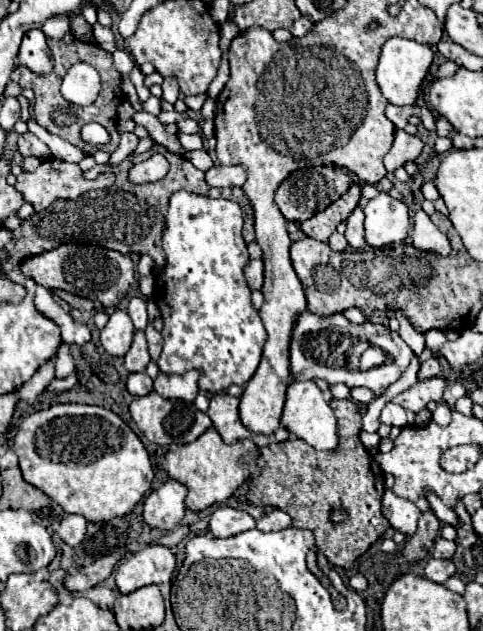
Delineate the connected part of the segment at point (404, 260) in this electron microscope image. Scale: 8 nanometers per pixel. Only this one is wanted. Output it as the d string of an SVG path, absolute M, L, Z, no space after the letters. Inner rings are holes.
M302 238L292 242L290 256L292 256L292 266L304 286L306 300L308 300L308 310L318 314L318 316L332 316L336 312L342 312L346 308L362 308L362 310L394 310L392 302L396 302L396 290L402 286L410 286L410 282L420 282L424 276L424 262L420 262L420 252L416 248L392 248L386 246L384 250L366 250L366 252L344 252L344 254L334 254L326 242L318 242L314 238Z

